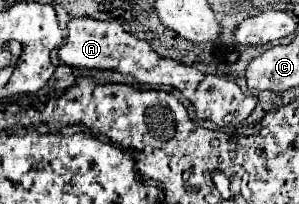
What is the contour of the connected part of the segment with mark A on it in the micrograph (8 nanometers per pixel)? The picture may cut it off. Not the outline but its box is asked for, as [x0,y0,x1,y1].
[58,18,256,128]

